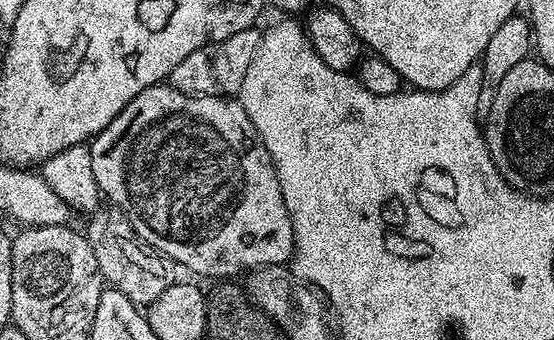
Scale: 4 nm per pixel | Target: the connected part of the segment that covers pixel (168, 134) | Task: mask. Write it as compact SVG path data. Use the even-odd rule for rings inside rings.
M158 84L139 92L103 132L99 132L96 138L88 143L91 152L91 172L95 174L95 184L101 190L101 197L110 207L116 208L124 214L126 220L137 237L152 248L156 253L164 256L170 263L178 262L186 266L193 274L201 278L217 278L213 280L225 280L230 276L237 276L241 266L248 268L260 268L262 266L285 266L293 256L293 229L287 208L283 204L283 196L279 188L277 173L273 170L273 164L265 153L265 147L261 145L256 134L249 125L249 117L240 101L230 100L225 96L206 96L204 98L188 98L186 94L178 94L170 89L167 84Z

